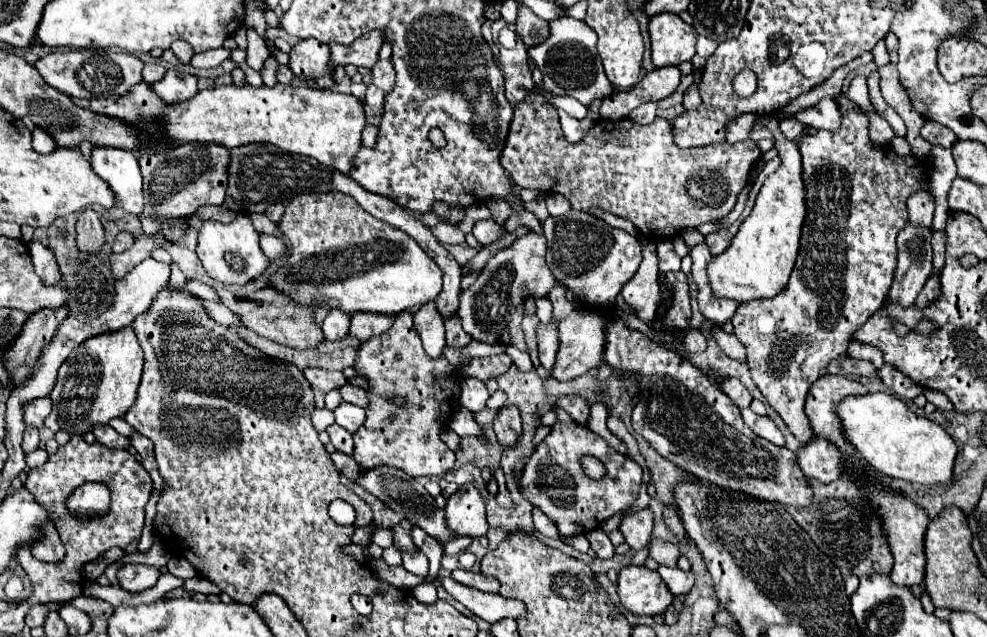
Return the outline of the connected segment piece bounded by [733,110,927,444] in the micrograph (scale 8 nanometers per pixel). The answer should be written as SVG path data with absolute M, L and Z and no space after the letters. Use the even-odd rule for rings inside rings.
M851 110L847 114L843 114L843 124L839 128L839 132L827 132L827 130L817 130L805 136L805 140L801 142L801 156L803 156L803 178L805 178L805 188L807 188L807 218L803 224L803 234L801 234L801 250L797 256L797 264L793 268L793 274L785 286L785 290L781 290L777 296L773 298L759 298L753 302L743 302L737 308L737 314L733 316L733 326L735 326L735 336L741 340L741 344L747 350L747 364L751 368L751 378L757 384L757 388L761 390L761 394L765 396L765 400L771 404L771 408L783 418L785 426L791 430L791 434L801 442L809 442L815 438L813 428L809 424L809 418L805 416L805 396L811 388L811 384L825 372L827 364L839 356L845 354L845 350L849 348L851 336L857 328L861 328L879 308L881 302L885 302L885 294L889 294L889 282L893 282L893 270L897 268L897 234L899 230L907 224L909 214L907 214L907 204L905 200L909 198L911 192L917 190L925 190L919 182L921 178L925 178L927 170L923 166L919 166L919 160L915 156L897 156L891 148L885 146L873 146L869 140L869 120L861 110Z

